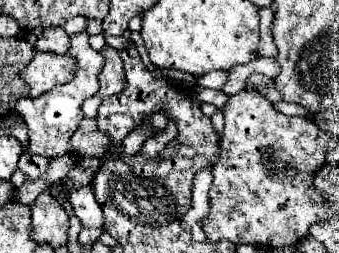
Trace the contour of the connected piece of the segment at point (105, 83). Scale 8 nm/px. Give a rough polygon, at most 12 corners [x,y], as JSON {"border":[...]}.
{"border":[[105,46],[105,66],[99,74],[97,96],[123,90],[123,62],[119,50]]}

